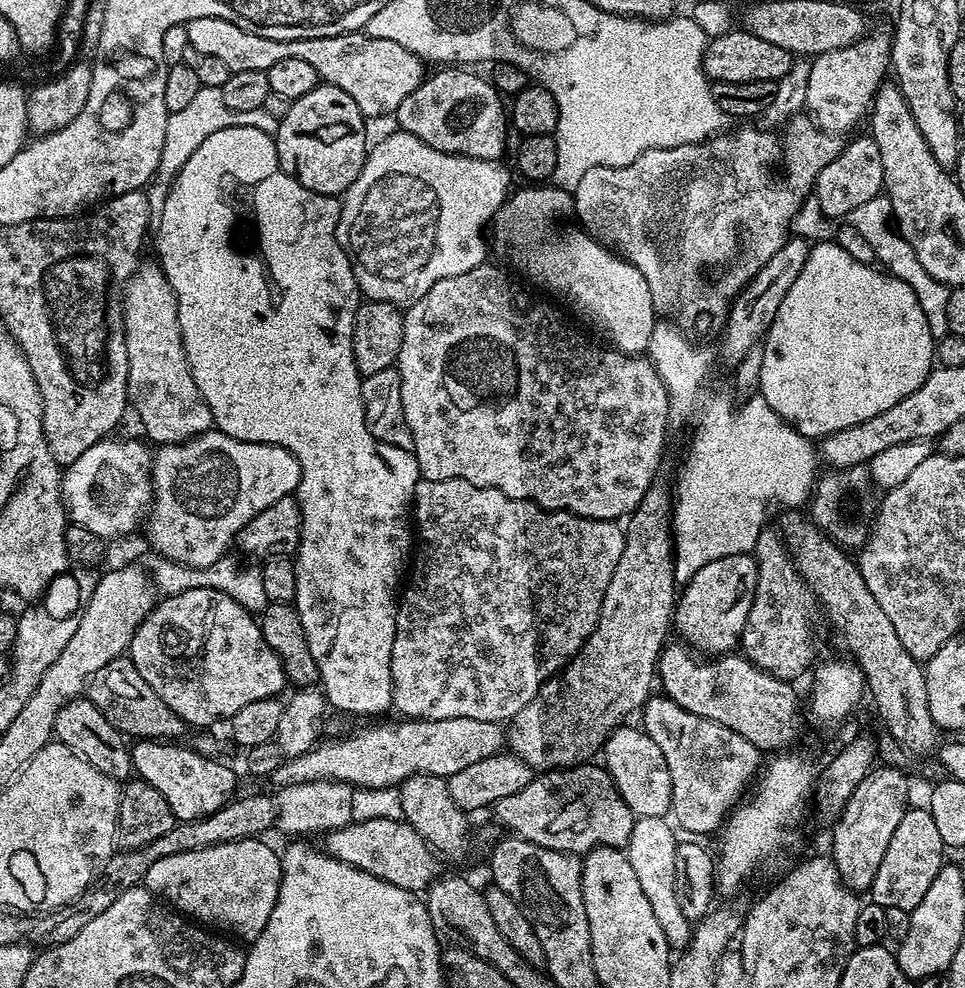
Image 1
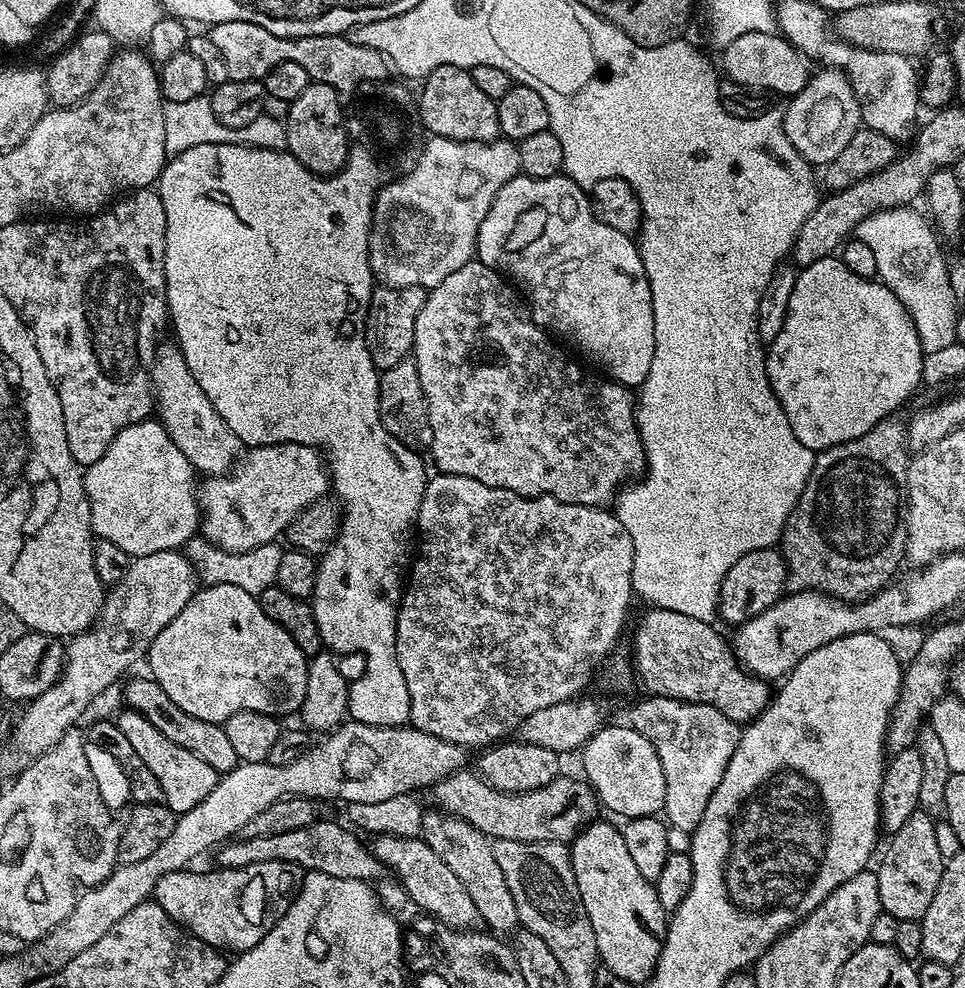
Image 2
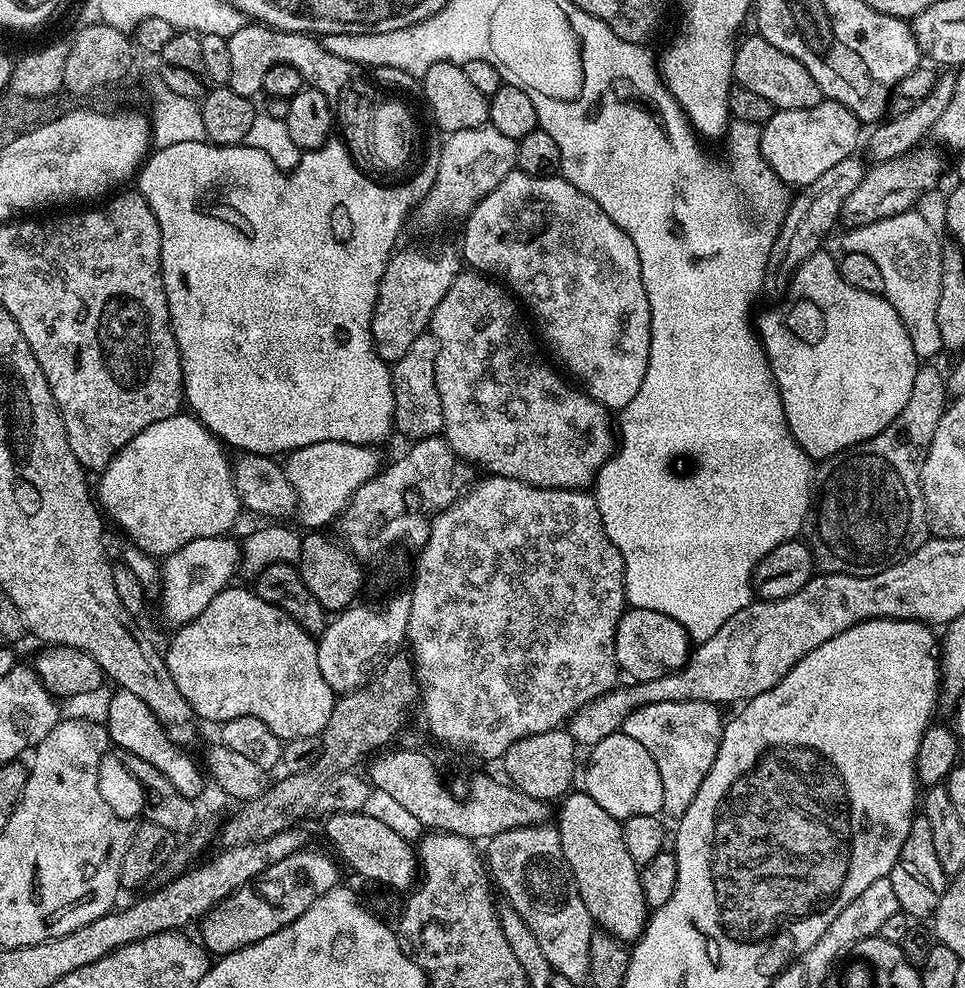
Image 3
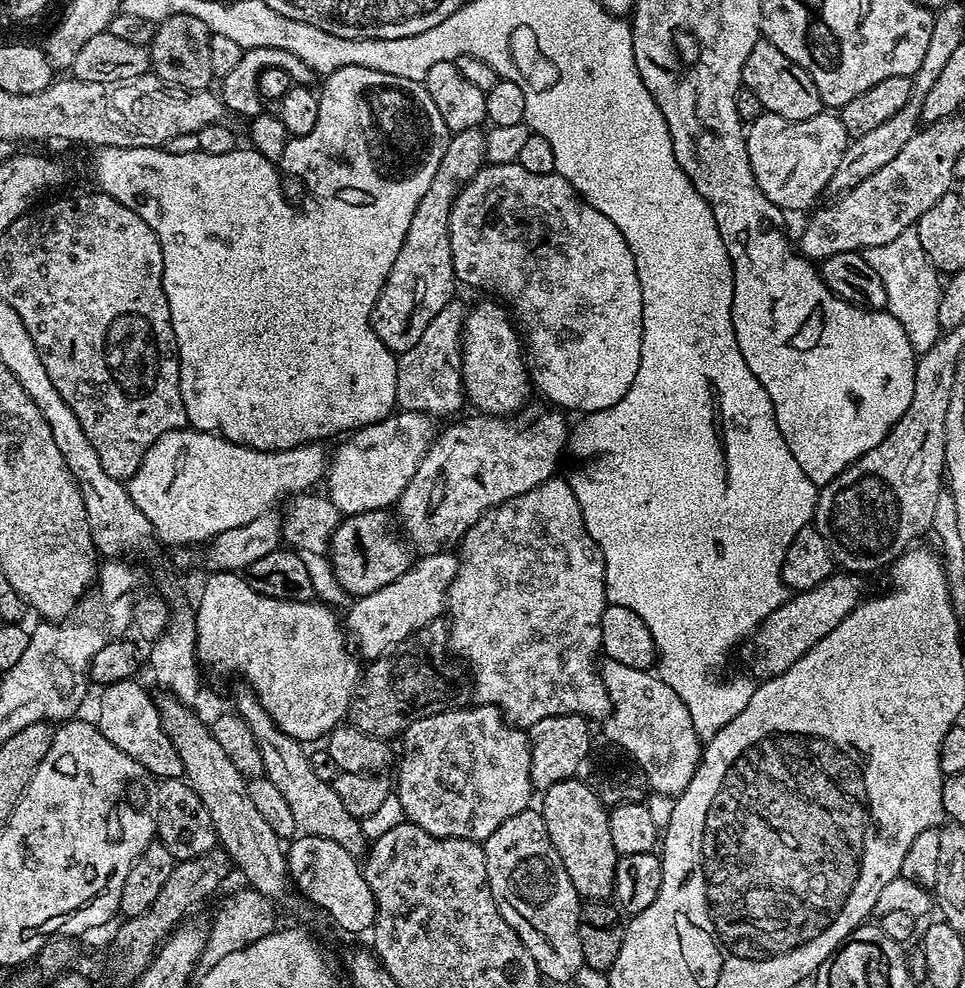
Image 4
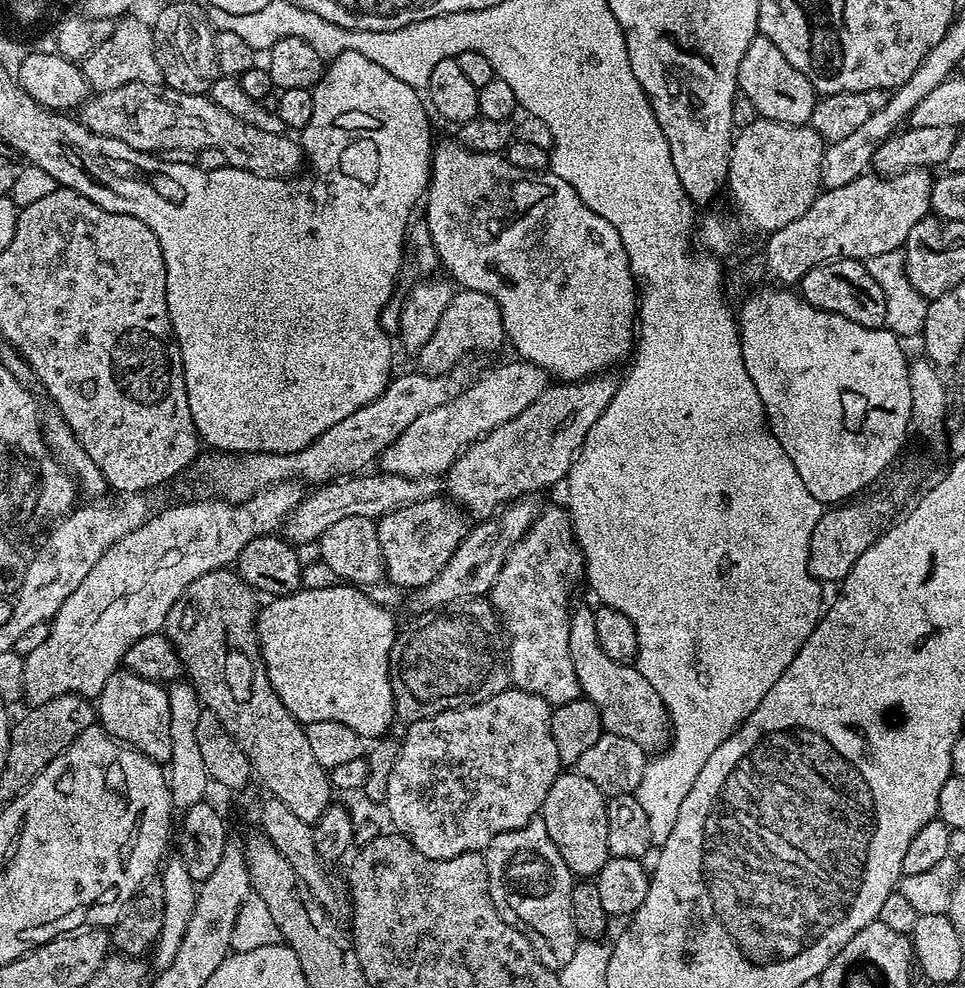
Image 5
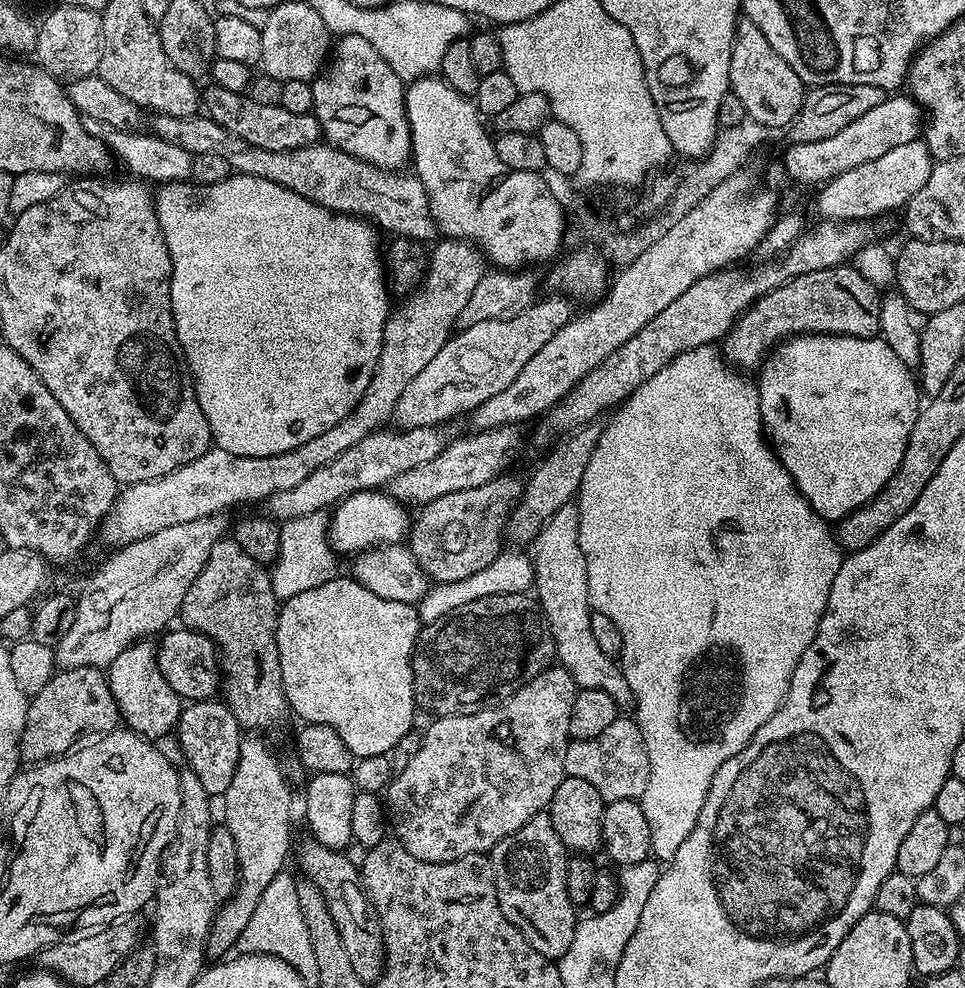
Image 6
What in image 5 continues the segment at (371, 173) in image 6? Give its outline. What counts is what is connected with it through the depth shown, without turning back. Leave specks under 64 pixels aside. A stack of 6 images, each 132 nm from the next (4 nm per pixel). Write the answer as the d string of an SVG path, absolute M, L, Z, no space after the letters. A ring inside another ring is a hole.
M127 84L118 86L118 90L96 92L89 95L88 99L84 101L78 112L78 119L90 131L110 138L118 138L118 142L126 142L126 146L139 152L163 154L175 148L197 153L204 148L222 150L222 154L226 154L229 168L246 170L250 174L259 176L292 178L301 171L302 165L305 163L304 149L293 137L293 141L288 137L291 135L284 132L258 130L258 126L250 126L250 122L242 122L238 118L234 118L234 114L230 114L230 110L222 110L222 106L218 106L212 101L211 95L182 94L178 90L160 84Z

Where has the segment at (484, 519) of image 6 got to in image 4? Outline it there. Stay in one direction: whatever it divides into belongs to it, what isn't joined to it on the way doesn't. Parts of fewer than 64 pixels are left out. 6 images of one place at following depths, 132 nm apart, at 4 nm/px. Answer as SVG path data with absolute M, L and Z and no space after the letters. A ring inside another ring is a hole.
M381 510L344 516L330 541L330 561L334 578L338 578L349 597L355 598L374 594L374 590L382 590L382 586L398 582L398 578L412 567L414 552L398 531L397 521L387 511Z

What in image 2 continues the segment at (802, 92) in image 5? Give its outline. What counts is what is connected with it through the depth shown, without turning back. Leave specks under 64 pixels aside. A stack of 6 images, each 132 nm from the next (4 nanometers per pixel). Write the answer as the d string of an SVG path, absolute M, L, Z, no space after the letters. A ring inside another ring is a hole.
M776 32L770 34L742 34L722 50L724 56L723 75L747 88L763 88L769 93L791 98L799 94L810 75L809 61L801 56L794 45Z

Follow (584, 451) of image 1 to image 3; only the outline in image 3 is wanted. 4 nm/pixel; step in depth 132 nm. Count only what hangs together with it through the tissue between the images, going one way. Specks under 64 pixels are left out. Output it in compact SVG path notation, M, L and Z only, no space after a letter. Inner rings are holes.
M462 270L458 273L454 278L454 282L450 282L450 290L446 290L445 296L438 302L438 306L432 315L430 335L434 337L438 346L436 385L438 386L438 394L442 398L442 418L444 419L442 435L448 441L456 456L477 469L485 468L483 470L485 473L501 476L502 478L514 478L518 482L526 482L530 486L538 486L539 488L587 489L600 473L600 467L612 457L618 444L617 437L614 435L613 421L612 424L608 421L609 409L603 408L599 402L589 398L588 393L579 387L576 387L577 389L571 388L567 384L569 381L551 363L548 365L540 357L540 352L536 349L537 341L534 339L533 329L527 319L524 321L520 317L520 312L516 309L515 303L517 304L517 301L495 279L475 270Z

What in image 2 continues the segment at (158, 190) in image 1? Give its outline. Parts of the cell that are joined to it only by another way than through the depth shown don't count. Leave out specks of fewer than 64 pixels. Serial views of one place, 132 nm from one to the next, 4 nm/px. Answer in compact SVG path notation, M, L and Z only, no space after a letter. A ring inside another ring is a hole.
M205 95L192 98L190 102L166 102L163 110L163 125L166 133L166 150L170 156L200 145L234 144L285 151L288 144L285 123L266 114L254 118L254 122L250 122L247 126L236 128L223 126L214 115L211 99Z

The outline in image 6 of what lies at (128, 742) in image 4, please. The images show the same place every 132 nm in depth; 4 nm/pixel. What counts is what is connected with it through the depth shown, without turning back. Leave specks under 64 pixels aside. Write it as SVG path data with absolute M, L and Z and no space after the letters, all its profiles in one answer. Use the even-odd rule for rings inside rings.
M141 638L126 650L122 650L122 654L118 654L118 658L114 658L114 662L108 665L106 675L110 694L114 694L114 702L118 702L120 719L126 725L127 731L136 732L145 740L156 742L159 741L159 736L164 736L167 732L169 735L175 729L180 720L182 701L178 694L174 694L174 690L170 690L170 682L162 678L162 670L158 670L156 661L156 644L151 639Z

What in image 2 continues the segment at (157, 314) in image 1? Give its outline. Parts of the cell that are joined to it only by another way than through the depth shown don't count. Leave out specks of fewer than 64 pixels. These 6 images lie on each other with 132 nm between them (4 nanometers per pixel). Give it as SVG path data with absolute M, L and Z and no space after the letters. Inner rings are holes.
M161 343L156 349L156 360L152 363L152 395L155 415L197 473L209 477L225 476L232 471L242 456L238 434L226 426L222 414L218 414L210 398L202 394L194 374L190 374L186 366L186 358L175 343Z

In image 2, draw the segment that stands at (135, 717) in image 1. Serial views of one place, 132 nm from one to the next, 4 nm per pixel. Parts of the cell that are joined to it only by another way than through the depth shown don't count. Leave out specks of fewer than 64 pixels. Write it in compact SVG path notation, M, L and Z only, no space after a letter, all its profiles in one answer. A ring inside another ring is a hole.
M144 676L130 681L124 688L124 700L128 703L125 705L131 711L142 714L150 722L154 722L155 728L162 733L162 738L170 738L170 742L175 742L178 746L186 746L190 754L202 758L202 762L207 762L209 766L214 766L216 773L223 774L236 767L238 761L231 742L226 738L223 724L202 722L202 718L194 718L194 714L186 714L186 710L175 704L166 695L166 690L158 686L156 680Z

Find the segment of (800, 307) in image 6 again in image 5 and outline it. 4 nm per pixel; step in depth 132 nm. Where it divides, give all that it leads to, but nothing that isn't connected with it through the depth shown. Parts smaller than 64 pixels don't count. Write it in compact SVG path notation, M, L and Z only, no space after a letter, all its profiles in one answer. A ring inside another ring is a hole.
M828 260L825 264L814 266L814 270L806 270L800 279L798 292L806 302L810 302L810 306L830 314L842 314L842 318L850 318L850 322L858 322L858 326L883 328L886 325L886 294L882 294L882 286L870 278L867 263L858 260Z

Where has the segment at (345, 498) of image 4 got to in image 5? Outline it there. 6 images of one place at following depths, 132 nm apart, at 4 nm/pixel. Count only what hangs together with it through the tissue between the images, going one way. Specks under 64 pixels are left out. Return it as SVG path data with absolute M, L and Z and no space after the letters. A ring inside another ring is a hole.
M512 358L509 364L500 364L481 380L474 381L450 402L434 406L434 410L426 410L426 414L414 418L414 422L410 422L400 437L378 457L379 467L391 475L402 475L407 479L439 477L439 472L440 475L447 473L475 440L481 440L490 434L490 430L510 422L510 418L518 418L518 414L522 414L522 410L533 404L548 387L550 377L544 369L528 360Z

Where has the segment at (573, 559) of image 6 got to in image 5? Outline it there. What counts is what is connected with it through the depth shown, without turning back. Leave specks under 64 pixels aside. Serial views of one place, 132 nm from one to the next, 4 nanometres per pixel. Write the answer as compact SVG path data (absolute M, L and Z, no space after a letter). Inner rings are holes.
M573 607L570 612L570 662L574 662L574 674L578 674L581 693L600 708L600 717L604 723L605 732L613 732L622 738L630 738L630 742L638 742L645 753L656 754L669 747L670 744L670 721L668 711L658 698L658 690L642 678L642 674L631 663L619 664L598 646L598 634L594 634L594 611L589 608Z

